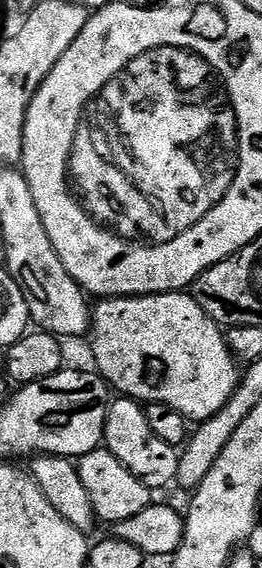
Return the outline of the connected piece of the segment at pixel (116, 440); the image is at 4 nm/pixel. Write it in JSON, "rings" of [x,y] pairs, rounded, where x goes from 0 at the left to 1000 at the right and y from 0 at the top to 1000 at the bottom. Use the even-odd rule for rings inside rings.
{"rings":[[[450,699],[424,708],[405,729],[401,792],[427,796],[508,836],[534,840],[550,854],[576,861],[660,852],[679,840],[683,789],[611,776],[565,748],[565,734],[546,711],[523,702]]]}

